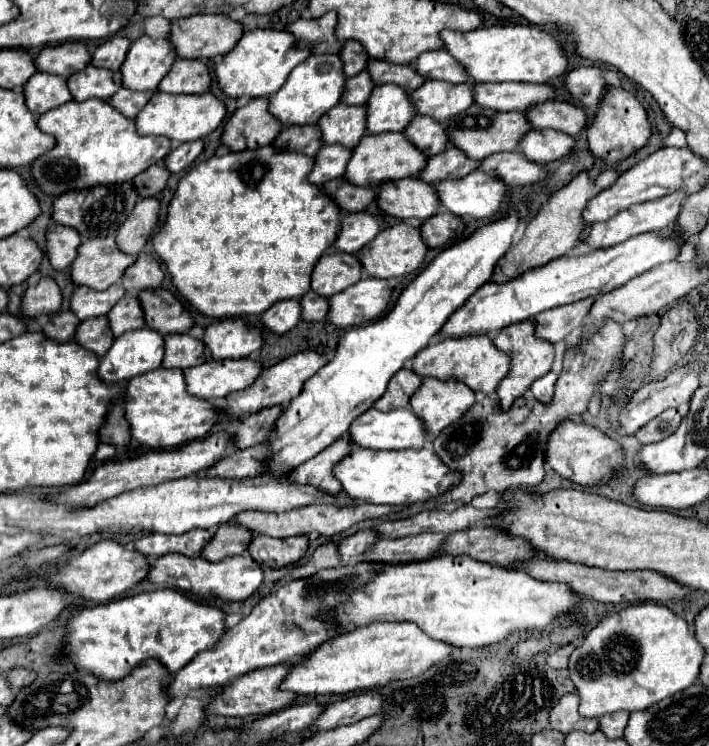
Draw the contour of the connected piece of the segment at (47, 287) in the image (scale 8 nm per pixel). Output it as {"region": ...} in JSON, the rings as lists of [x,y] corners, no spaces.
{"region":[[[42,277],[36,287],[28,287],[22,299],[22,315],[40,317],[52,315],[62,305],[62,293],[52,277]]]}

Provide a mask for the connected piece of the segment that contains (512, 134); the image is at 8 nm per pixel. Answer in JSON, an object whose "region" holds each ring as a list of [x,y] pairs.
{"region":[[[472,105],[468,111],[456,115],[450,119],[448,123],[448,131],[452,137],[452,145],[462,149],[470,159],[474,161],[482,161],[488,155],[500,153],[500,151],[516,151],[520,139],[532,129],[532,125],[526,121],[526,113],[500,113],[500,111],[492,111],[486,107],[478,107]]]}

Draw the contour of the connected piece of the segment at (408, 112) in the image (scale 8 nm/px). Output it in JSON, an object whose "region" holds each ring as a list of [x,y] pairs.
{"region":[[[378,85],[368,101],[368,133],[404,131],[416,117],[408,91],[396,85]]]}

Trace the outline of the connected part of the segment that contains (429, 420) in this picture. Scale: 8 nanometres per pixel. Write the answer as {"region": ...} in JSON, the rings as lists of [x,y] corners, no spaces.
{"region":[[[424,379],[420,389],[412,395],[410,405],[424,423],[424,431],[428,435],[438,435],[444,427],[460,419],[474,401],[474,391],[460,381]]]}

